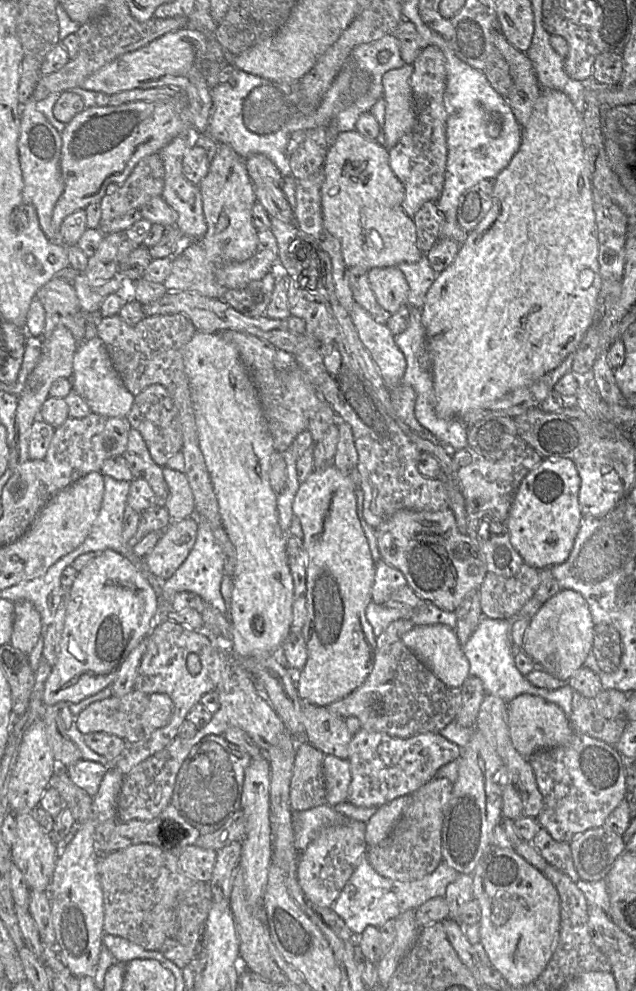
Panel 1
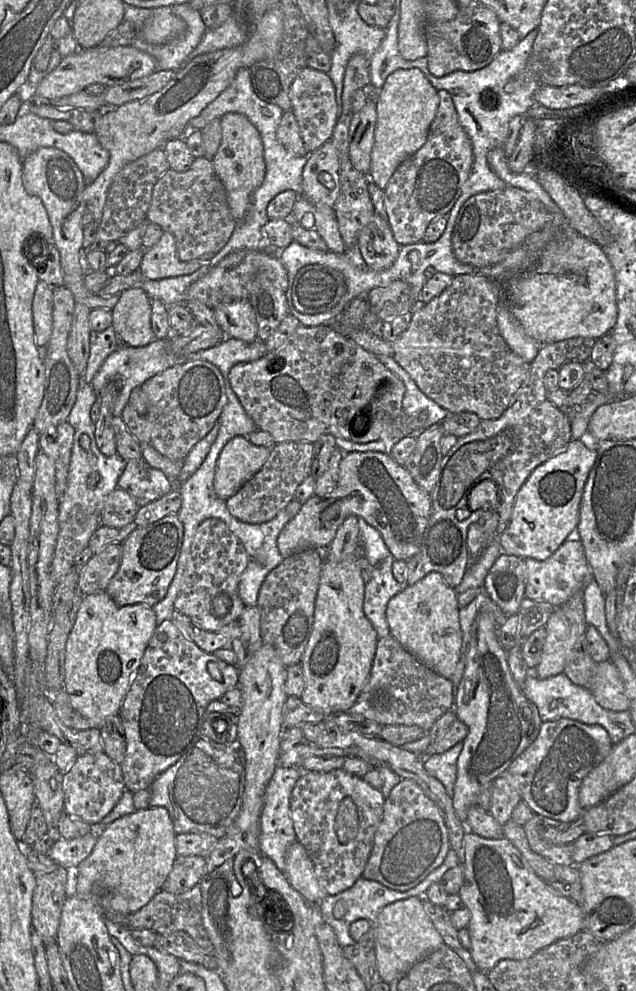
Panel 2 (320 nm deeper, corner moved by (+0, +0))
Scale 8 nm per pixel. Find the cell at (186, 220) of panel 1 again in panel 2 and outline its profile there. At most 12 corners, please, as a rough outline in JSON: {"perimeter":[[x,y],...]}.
{"perimeter":[[248,299],[220,304],[213,312],[226,338],[257,339]]}

